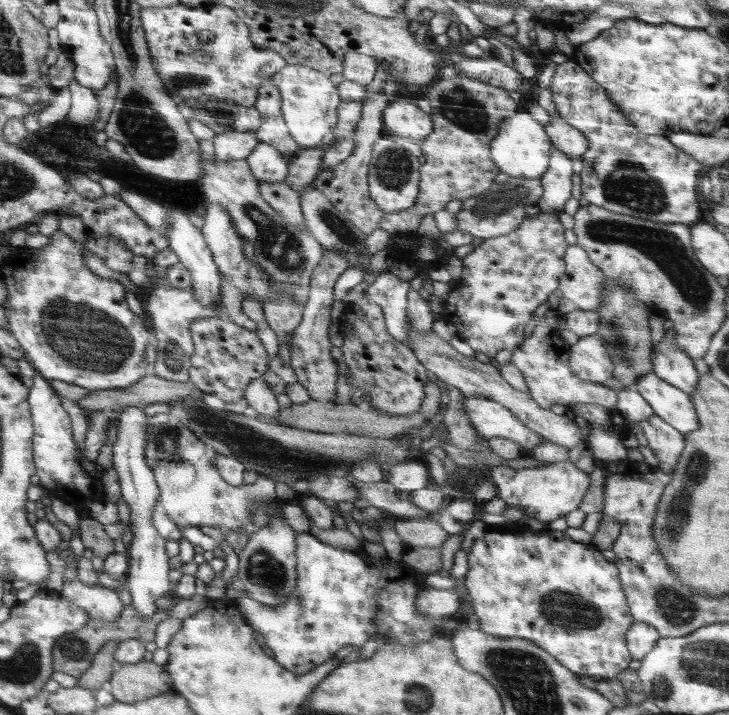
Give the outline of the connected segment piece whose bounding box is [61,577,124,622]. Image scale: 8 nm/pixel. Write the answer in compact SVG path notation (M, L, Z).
M77 578L62 579L62 595L77 604L88 613L94 621L114 622L124 609L118 591L111 588L90 586L80 582Z

